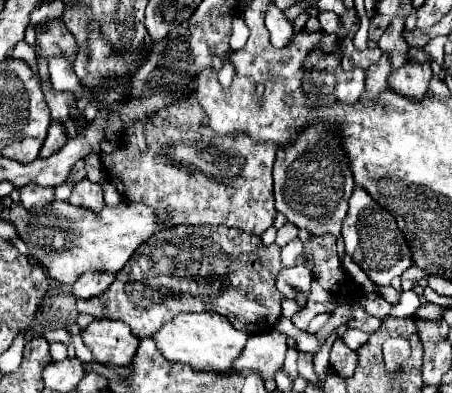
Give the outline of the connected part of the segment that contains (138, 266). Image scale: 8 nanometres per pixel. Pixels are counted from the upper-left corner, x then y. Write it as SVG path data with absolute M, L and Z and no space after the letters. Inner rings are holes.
M173 226L167 230L161 230L153 234L143 246L135 250L127 266L123 266L121 272L117 272L113 284L95 298L79 300L77 310L87 312L93 318L109 318L109 320L121 320L131 326L133 334L137 338L153 336L167 318L175 318L175 314L183 312L203 312L203 310L213 310L223 316L227 316L237 330L243 330L248 336L259 334L259 332L269 332L275 328L280 314L281 302L285 299L275 284L278 273L283 268L281 258L279 258L281 248L277 244L265 246L261 242L261 236L247 234L245 230L235 230L235 228L225 228L225 226ZM203 272L213 272L209 278L203 278ZM227 278L243 278L243 318L239 316L239 304L231 304L231 294L237 292L235 286L229 286Z

